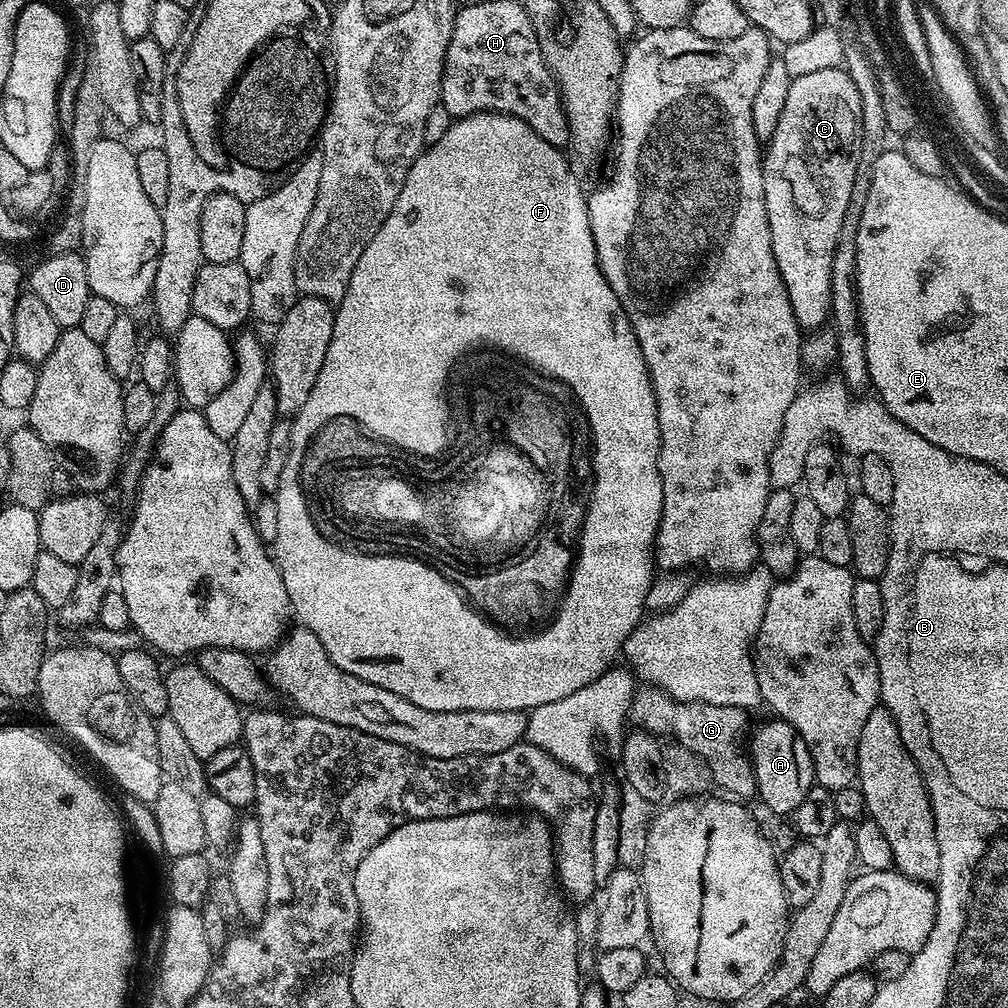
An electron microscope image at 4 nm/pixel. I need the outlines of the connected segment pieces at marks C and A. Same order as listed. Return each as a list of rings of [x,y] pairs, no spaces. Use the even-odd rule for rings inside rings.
[[[843,67],[802,74],[793,79],[790,94],[786,94],[782,118],[778,118],[778,126],[774,126],[774,134],[767,140],[762,156],[764,197],[774,262],[778,266],[778,274],[782,274],[794,318],[804,330],[823,329],[830,320],[831,262],[838,243],[838,230],[849,205],[850,190],[853,189],[854,170],[860,152],[861,118],[862,102],[858,86],[854,86],[850,74]]]
[[[771,718],[751,729],[746,751],[756,779],[756,796],[782,818],[787,817],[812,789],[812,759],[806,741],[785,720]]]

